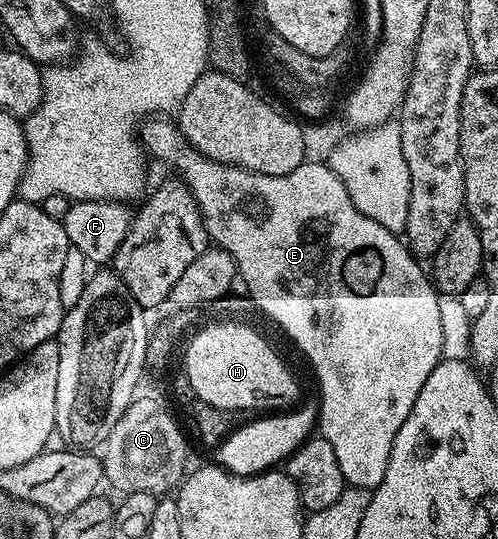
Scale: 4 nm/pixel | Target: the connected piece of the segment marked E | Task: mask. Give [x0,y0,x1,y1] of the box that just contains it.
[139,116,443,492]

